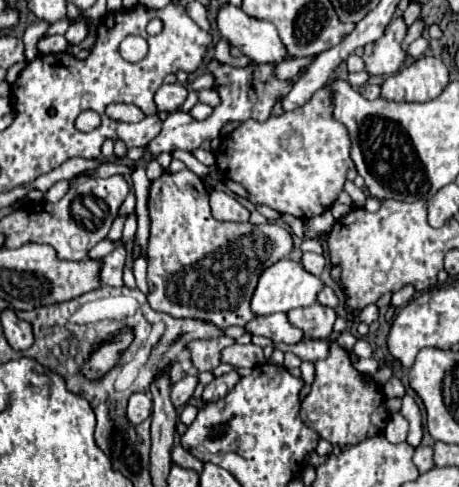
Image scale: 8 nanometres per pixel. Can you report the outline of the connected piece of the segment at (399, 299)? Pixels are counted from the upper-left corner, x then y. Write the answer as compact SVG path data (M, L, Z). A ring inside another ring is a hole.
M403 287L401 291L393 293L393 297L391 297L391 305L393 305L395 309L397 309L397 307L407 305L407 303L409 303L409 299L413 297L413 293L415 293L415 289L413 289L413 287Z

